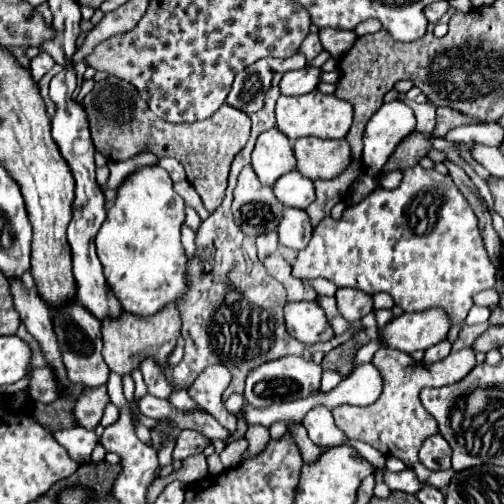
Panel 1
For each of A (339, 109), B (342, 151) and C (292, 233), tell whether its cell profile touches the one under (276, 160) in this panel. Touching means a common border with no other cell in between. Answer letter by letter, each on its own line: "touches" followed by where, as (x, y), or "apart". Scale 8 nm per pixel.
A: touches (284, 134)
B: touches (294, 155)
C: apart

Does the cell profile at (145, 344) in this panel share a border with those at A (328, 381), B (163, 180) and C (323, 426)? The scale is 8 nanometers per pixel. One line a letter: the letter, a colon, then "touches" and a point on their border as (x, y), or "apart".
A: apart
B: touches (148, 315)
C: apart

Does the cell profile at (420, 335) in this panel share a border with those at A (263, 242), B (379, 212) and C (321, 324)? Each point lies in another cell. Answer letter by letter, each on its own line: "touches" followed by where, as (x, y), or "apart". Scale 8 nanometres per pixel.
A: apart
B: touches (432, 307)
C: apart

